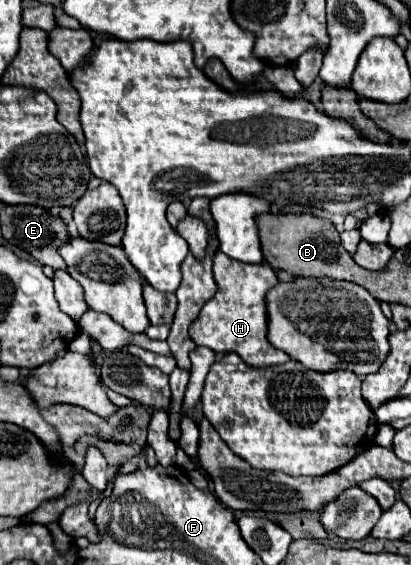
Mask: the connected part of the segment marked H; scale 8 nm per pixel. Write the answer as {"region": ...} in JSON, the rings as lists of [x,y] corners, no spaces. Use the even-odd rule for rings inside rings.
{"region":[[[222,251],[214,257],[214,281],[218,285],[216,295],[202,307],[198,319],[190,327],[190,337],[196,345],[210,347],[216,353],[238,353],[252,367],[280,365],[288,361],[284,351],[278,351],[268,341],[268,311],[266,291],[278,285],[278,273],[270,265],[244,265],[230,259]]]}

